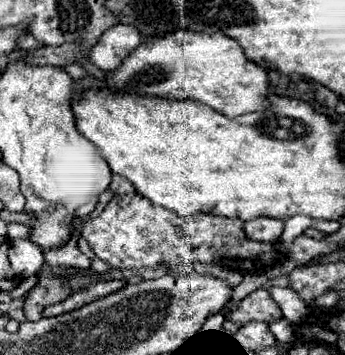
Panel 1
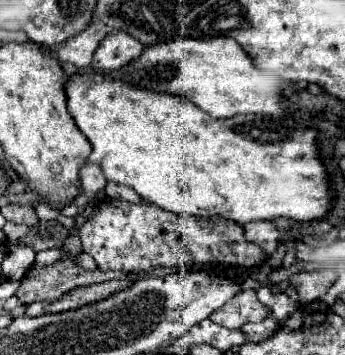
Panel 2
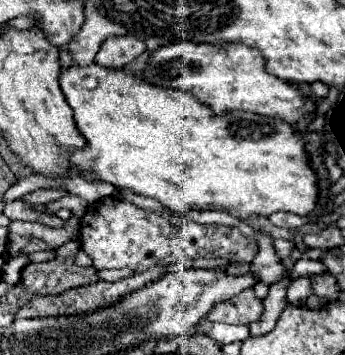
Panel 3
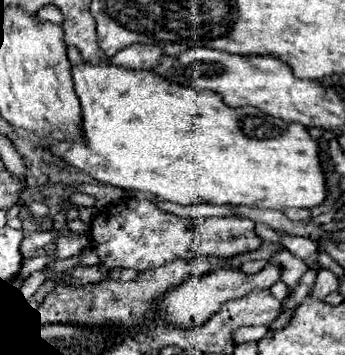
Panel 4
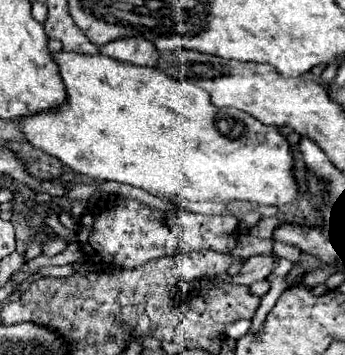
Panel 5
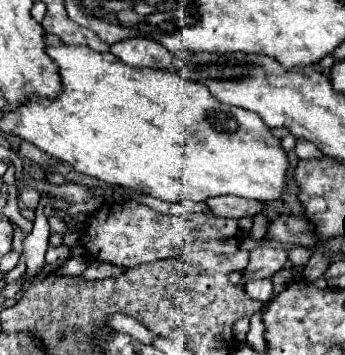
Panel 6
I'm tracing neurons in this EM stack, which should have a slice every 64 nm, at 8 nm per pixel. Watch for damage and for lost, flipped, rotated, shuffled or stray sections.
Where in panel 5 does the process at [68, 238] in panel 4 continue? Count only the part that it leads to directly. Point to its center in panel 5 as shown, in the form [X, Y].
[54, 247]

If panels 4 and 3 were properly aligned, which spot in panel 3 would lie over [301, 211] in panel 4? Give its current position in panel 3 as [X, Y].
[285, 212]

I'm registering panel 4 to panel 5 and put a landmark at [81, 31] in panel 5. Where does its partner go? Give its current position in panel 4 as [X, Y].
[99, 36]

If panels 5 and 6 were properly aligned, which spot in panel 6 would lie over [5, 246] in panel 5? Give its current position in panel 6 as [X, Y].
[5, 248]

